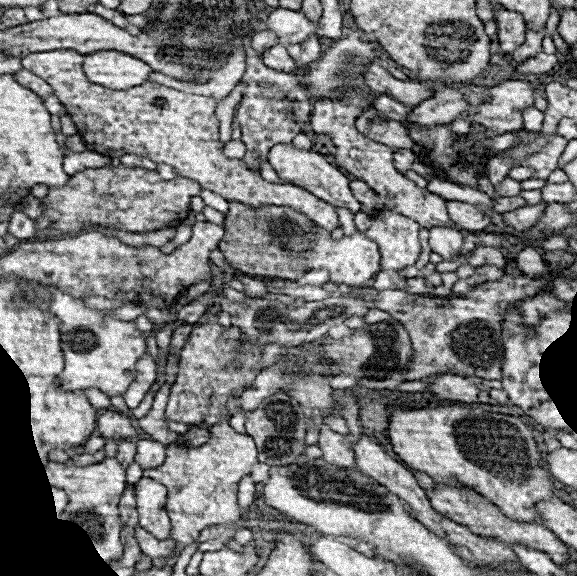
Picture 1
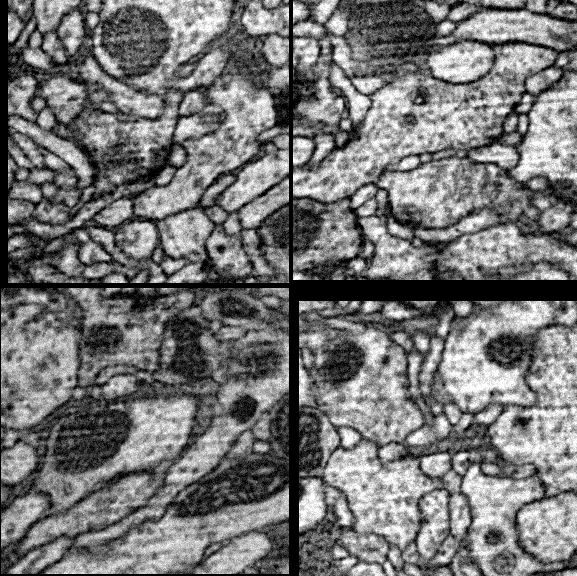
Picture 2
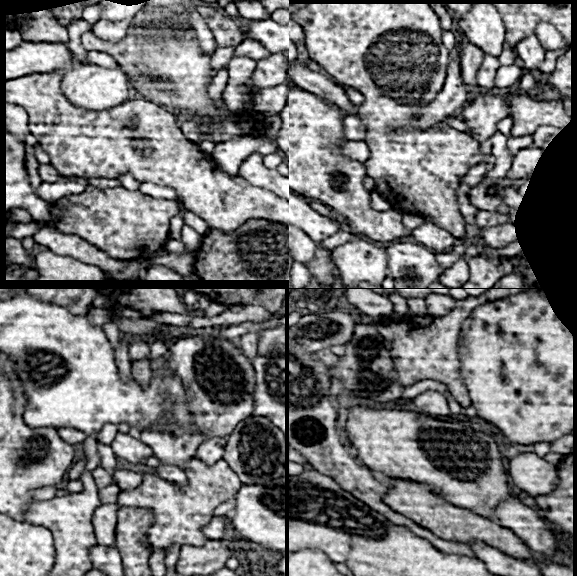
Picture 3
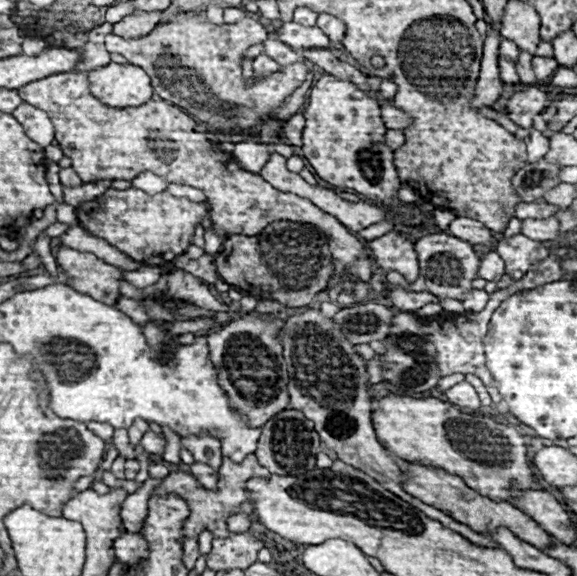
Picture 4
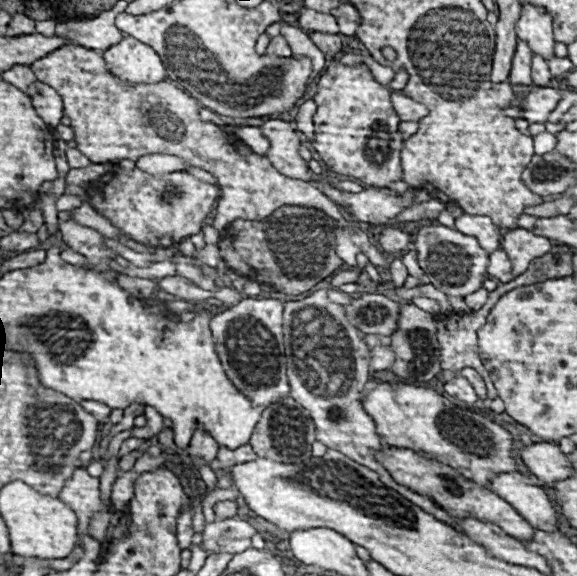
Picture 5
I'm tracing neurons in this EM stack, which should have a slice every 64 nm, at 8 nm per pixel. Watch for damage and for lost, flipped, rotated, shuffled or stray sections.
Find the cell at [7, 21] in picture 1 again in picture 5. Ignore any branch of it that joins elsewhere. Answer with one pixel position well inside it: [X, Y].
[21, 25]

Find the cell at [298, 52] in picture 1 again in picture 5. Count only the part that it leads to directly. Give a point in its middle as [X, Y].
[208, 47]

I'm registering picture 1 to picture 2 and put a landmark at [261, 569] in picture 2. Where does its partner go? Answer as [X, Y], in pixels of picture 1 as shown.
[316, 571]

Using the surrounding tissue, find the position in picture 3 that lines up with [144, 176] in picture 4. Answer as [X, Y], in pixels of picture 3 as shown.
[122, 175]

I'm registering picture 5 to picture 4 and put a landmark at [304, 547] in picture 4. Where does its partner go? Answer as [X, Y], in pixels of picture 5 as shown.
[295, 534]

